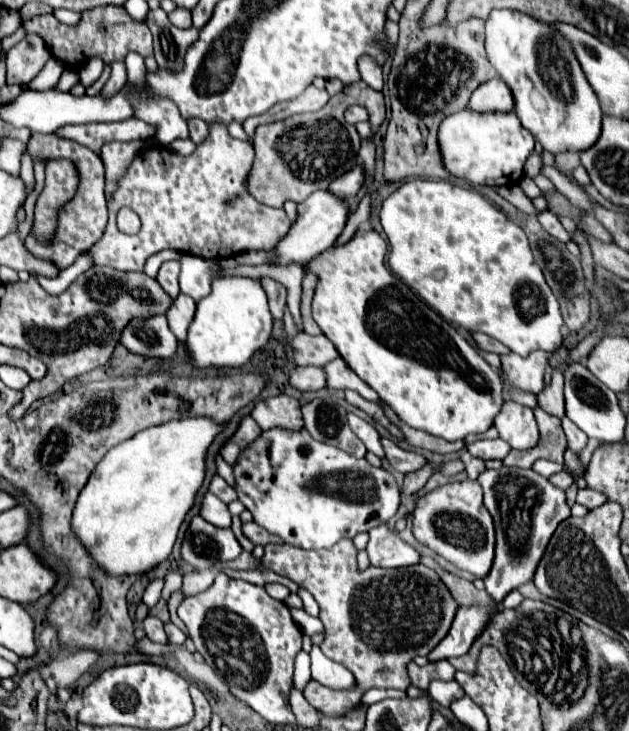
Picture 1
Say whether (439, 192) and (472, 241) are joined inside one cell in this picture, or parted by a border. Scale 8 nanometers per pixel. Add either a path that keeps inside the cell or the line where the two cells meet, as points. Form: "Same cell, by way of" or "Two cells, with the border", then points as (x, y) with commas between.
Same cell, by way of (471, 242)

